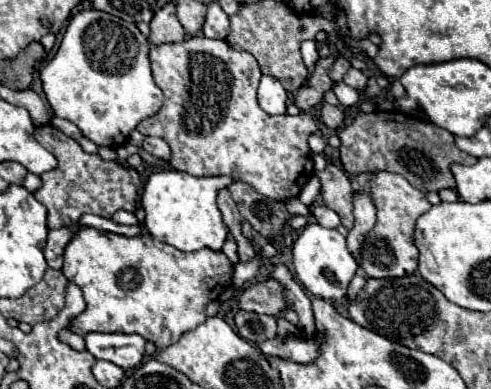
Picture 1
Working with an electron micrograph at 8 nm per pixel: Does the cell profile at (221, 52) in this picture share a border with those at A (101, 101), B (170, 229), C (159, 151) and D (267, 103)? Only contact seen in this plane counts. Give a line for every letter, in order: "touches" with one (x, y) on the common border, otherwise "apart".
A: touches (156, 85)
B: touches (199, 177)
C: touches (164, 141)
D: touches (260, 106)

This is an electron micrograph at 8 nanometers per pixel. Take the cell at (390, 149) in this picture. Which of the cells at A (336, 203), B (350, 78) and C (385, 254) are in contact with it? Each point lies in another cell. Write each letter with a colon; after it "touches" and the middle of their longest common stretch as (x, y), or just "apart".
A: touches (343, 169)
B: apart
C: touches (394, 173)

